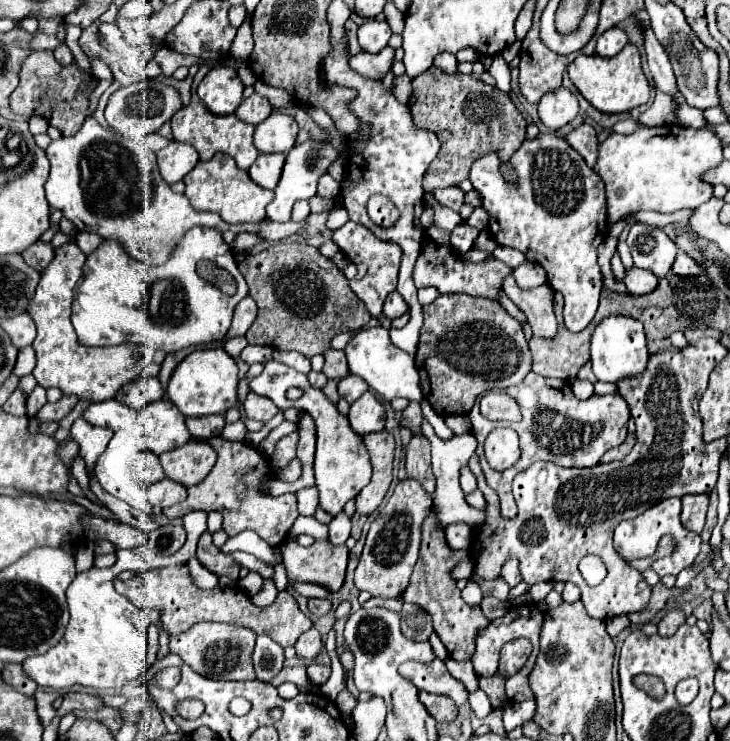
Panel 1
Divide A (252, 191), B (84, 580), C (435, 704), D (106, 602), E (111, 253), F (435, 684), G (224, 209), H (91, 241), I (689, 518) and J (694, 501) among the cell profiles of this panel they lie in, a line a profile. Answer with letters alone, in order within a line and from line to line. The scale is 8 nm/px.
A G
B D
C
E
F
H
I J

